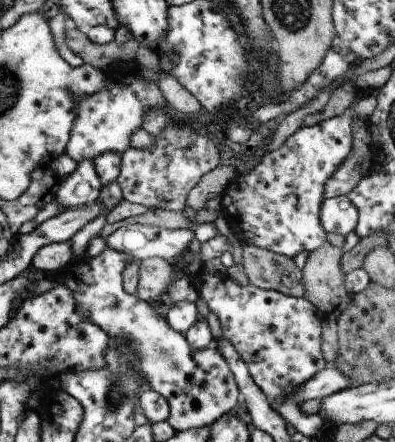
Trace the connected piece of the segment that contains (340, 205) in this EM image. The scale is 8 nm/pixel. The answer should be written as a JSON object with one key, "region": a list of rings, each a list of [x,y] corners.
{"region":[[[348,196],[324,199],[320,208],[320,221],[326,233],[346,237],[358,225],[358,210]]]}

